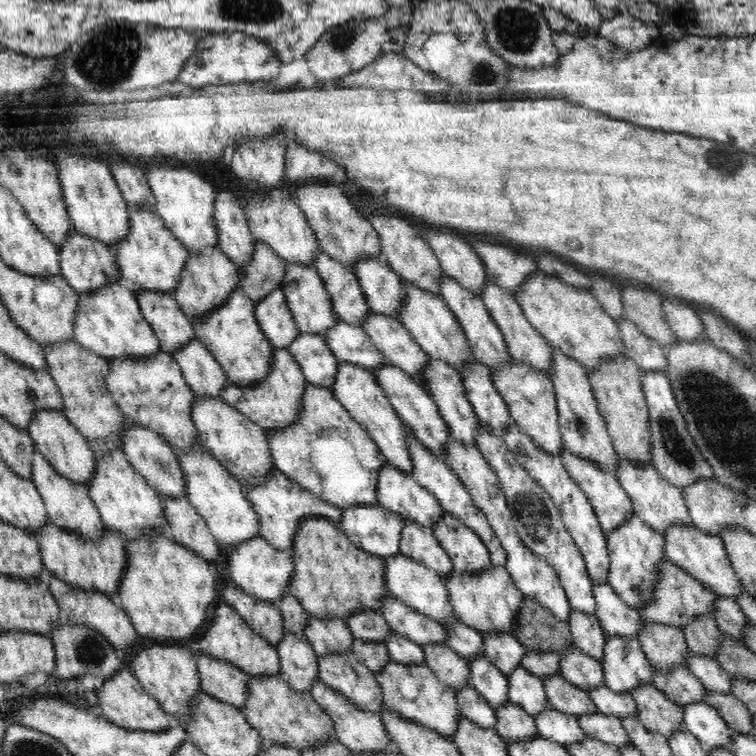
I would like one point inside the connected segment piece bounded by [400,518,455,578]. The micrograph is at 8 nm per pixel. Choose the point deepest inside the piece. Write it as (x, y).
(417, 542)

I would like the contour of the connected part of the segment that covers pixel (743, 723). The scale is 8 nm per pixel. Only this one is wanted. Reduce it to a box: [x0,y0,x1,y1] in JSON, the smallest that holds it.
[703,690,754,735]

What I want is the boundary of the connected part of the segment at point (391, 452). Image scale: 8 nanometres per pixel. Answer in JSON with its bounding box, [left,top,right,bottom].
[332,362,412,475]

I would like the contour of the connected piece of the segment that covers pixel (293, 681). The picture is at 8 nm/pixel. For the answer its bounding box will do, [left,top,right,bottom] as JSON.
[276,633,321,693]

